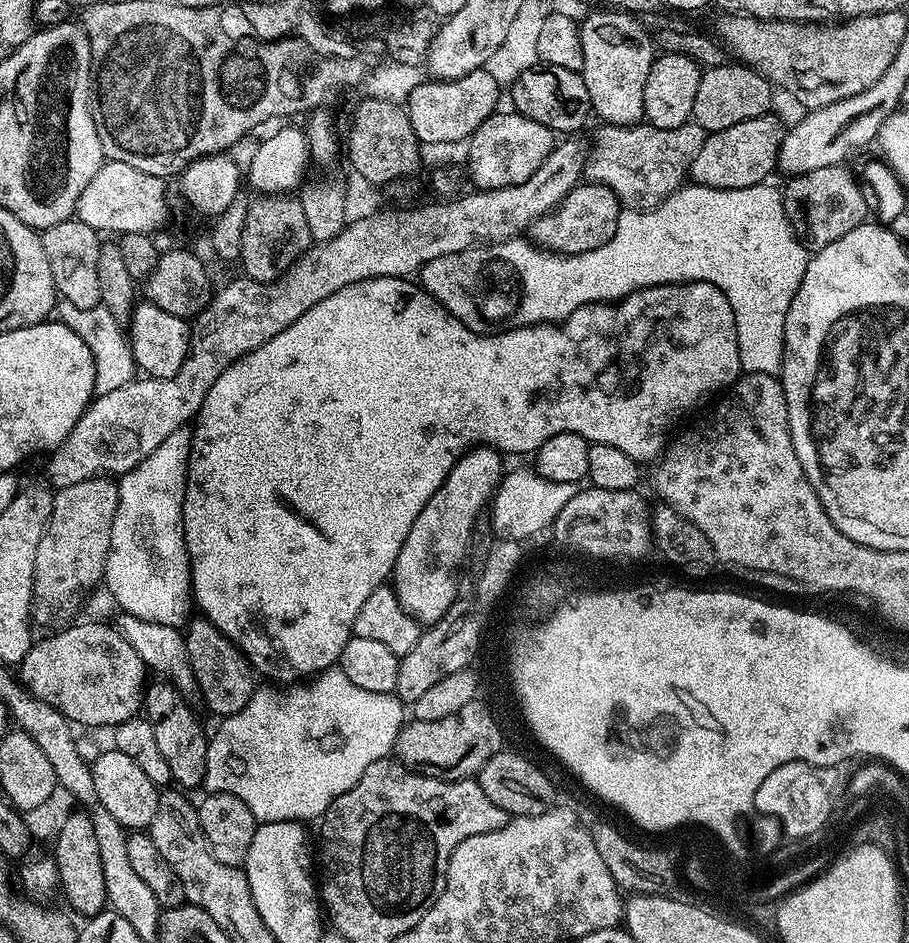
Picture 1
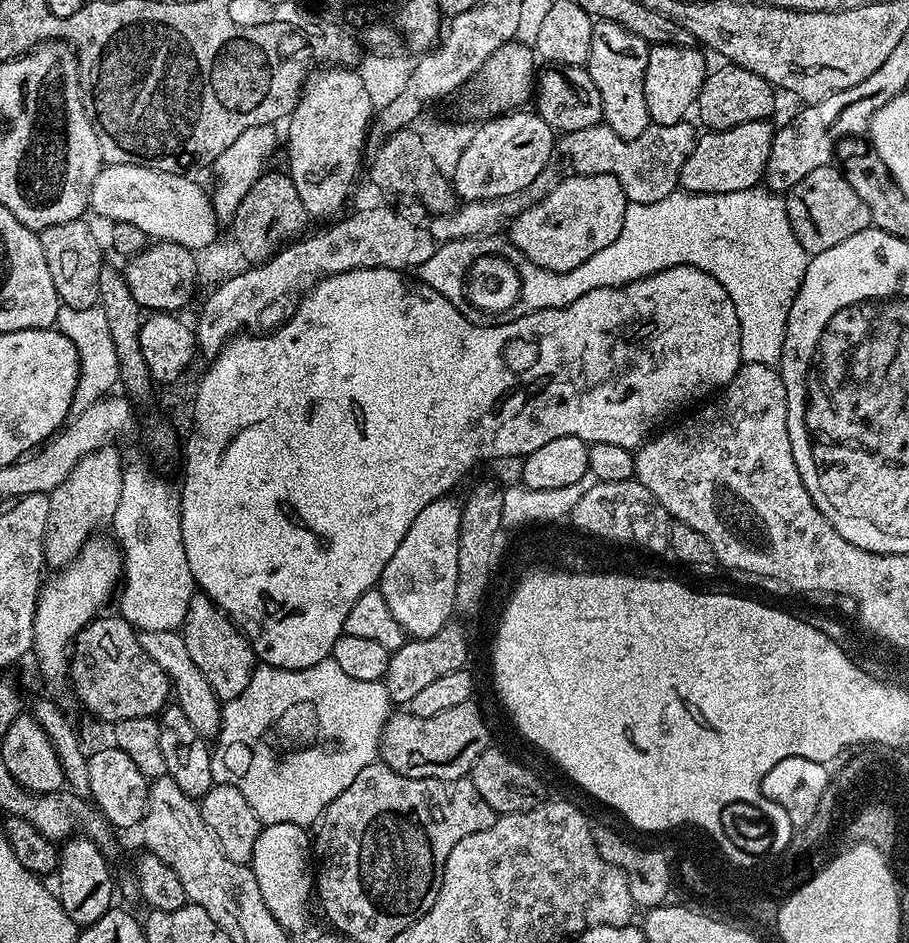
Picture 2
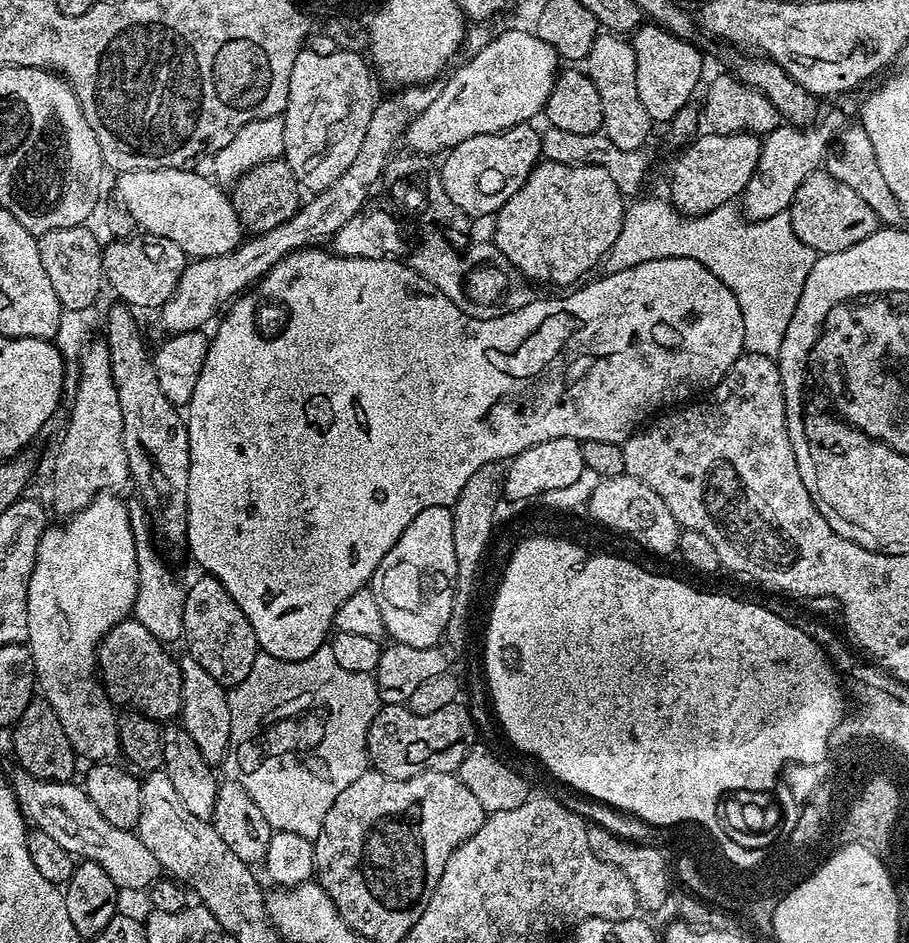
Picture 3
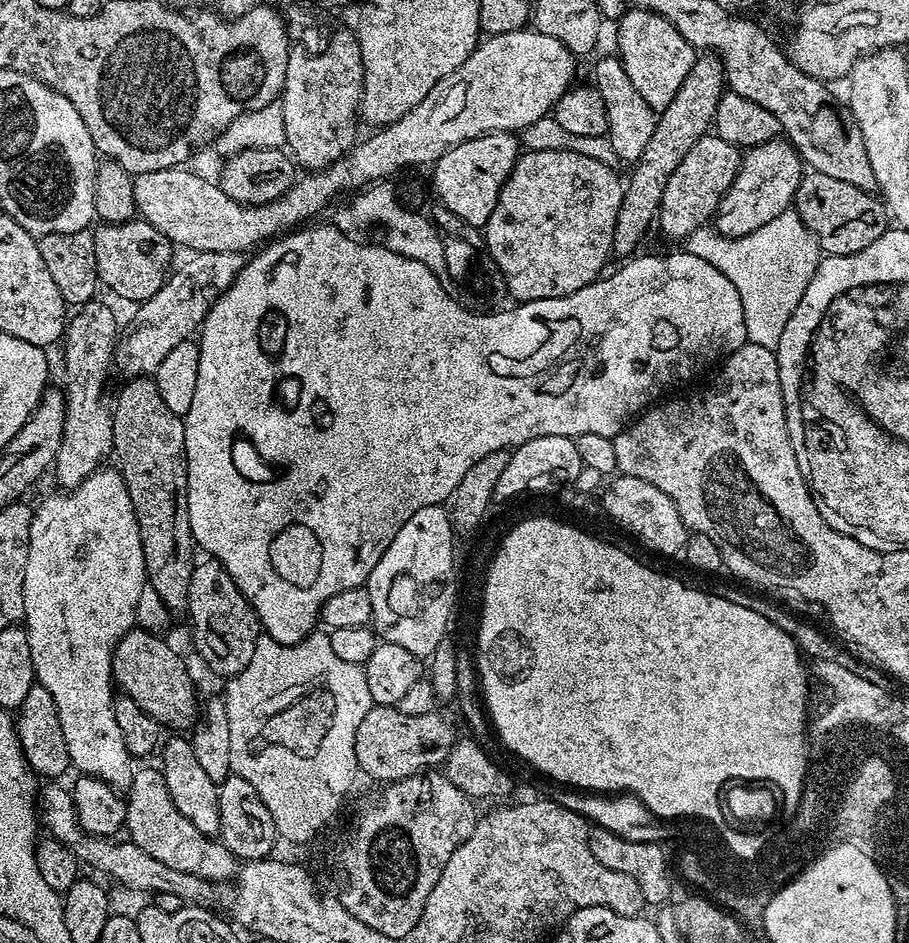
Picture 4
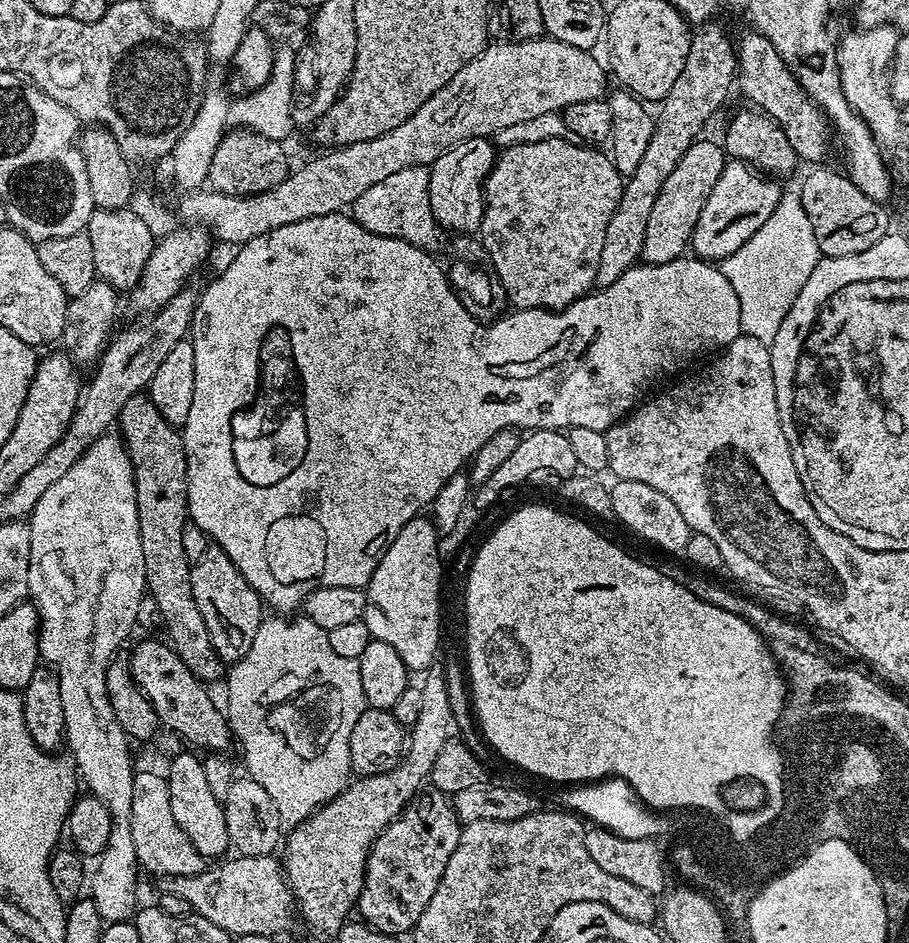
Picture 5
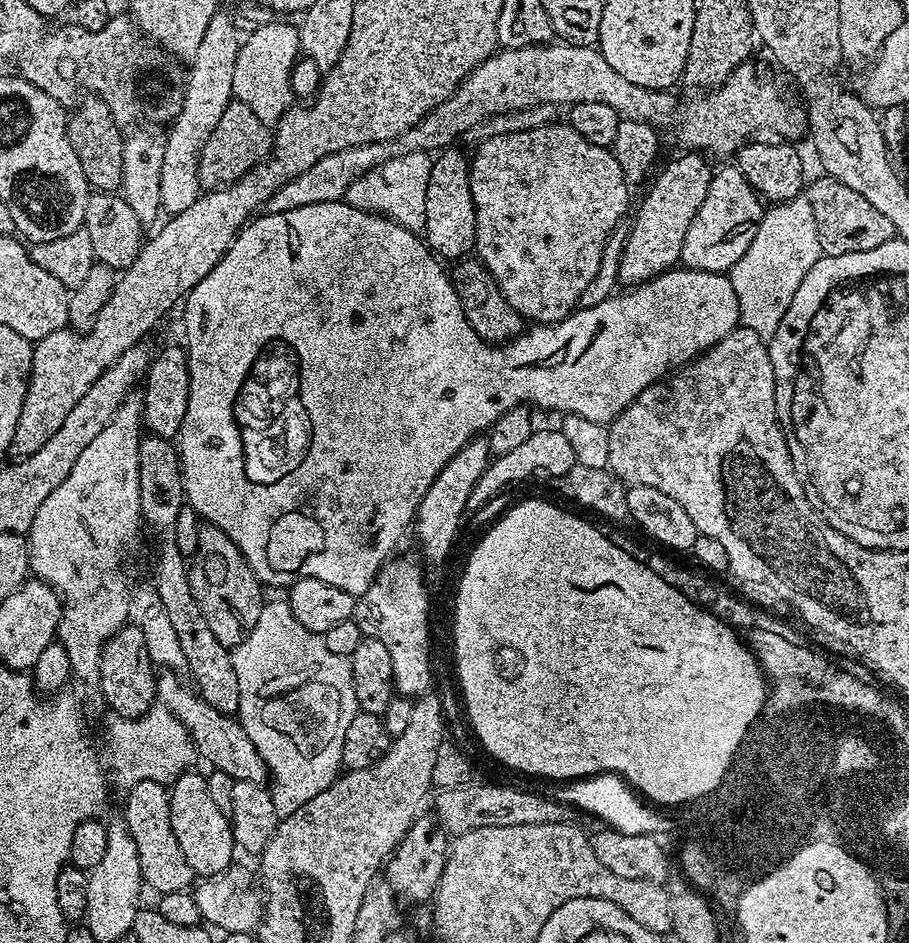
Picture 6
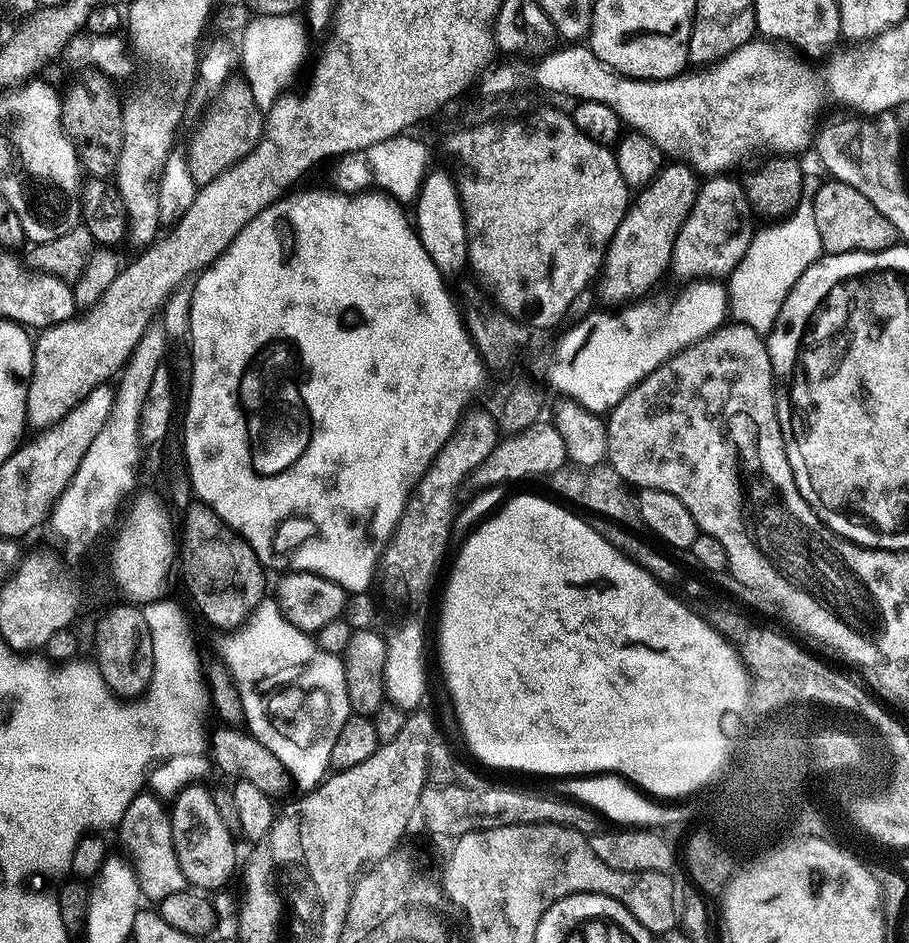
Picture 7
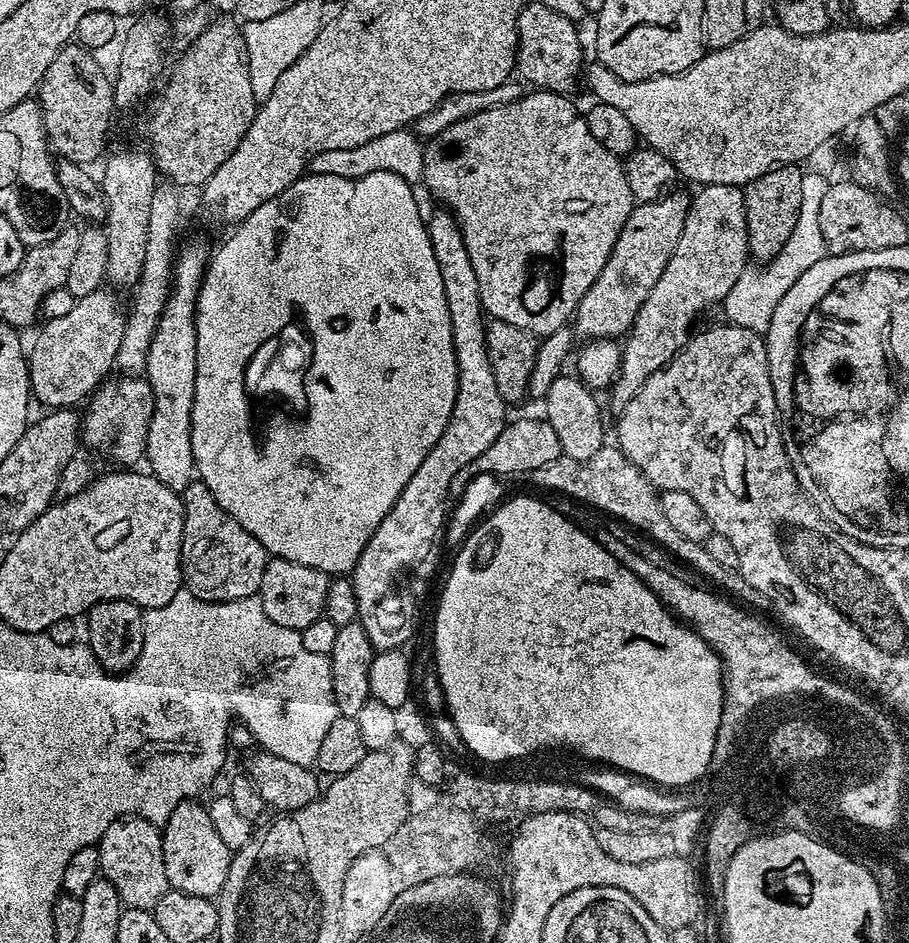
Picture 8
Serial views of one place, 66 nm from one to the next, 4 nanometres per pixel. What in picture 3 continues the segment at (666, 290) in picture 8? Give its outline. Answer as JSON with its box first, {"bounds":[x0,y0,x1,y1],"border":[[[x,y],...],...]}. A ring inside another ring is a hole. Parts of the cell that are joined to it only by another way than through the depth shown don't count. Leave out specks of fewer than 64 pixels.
{"bounds":[738,112,841,221],"border":[[[836,112],[830,113],[824,121],[822,120],[815,126],[793,126],[784,122],[763,137],[760,145],[760,164],[746,182],[744,194],[738,200],[738,204],[744,207],[744,212],[748,215],[745,217],[749,221],[765,220],[779,212],[787,212],[798,186],[806,182],[806,178],[821,167],[826,156],[824,150],[835,134],[836,127],[837,132],[841,127],[840,116]]]}

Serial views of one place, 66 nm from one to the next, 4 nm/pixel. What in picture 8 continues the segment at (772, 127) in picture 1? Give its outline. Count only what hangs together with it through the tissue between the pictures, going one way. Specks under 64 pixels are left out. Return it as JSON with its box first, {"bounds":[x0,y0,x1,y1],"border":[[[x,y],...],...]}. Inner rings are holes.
{"bounds":[574,190,690,341],"border":[[[673,190],[660,200],[636,204],[630,218],[626,218],[626,226],[622,226],[622,234],[618,234],[618,242],[614,242],[614,250],[602,266],[602,274],[586,290],[582,302],[578,302],[574,317],[574,332],[581,341],[616,340],[623,337],[631,328],[642,302],[650,298],[650,290],[654,290],[654,282],[662,278],[662,270],[666,270],[666,262],[670,262],[670,254],[674,254],[674,246],[678,246],[678,238],[682,234],[682,226],[686,226],[686,214],[690,203],[689,193]]]}

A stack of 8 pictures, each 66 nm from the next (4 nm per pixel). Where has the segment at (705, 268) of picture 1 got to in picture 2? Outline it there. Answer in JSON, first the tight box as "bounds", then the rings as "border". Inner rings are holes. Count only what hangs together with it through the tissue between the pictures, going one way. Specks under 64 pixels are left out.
{"bounds":[418,186,810,366],"border":[[[757,186],[750,190],[727,192],[726,194],[706,194],[705,192],[693,194],[683,190],[677,190],[658,202],[650,202],[649,204],[629,204],[626,214],[622,218],[622,231],[619,232],[618,238],[614,238],[614,242],[610,242],[610,246],[606,246],[603,250],[598,250],[598,254],[593,254],[591,258],[586,258],[586,262],[582,262],[582,266],[574,266],[574,270],[566,270],[565,272],[546,270],[542,266],[530,262],[530,258],[526,258],[524,254],[519,252],[512,244],[511,240],[501,238],[499,235],[494,235],[482,236],[471,240],[447,240],[444,244],[437,244],[434,254],[430,254],[430,258],[426,258],[426,262],[420,264],[418,279],[420,283],[429,284],[431,288],[438,290],[438,294],[445,296],[445,298],[447,298],[470,322],[474,322],[475,324],[505,324],[514,318],[522,318],[531,312],[546,310],[550,306],[549,302],[577,300],[578,298],[582,298],[582,294],[586,294],[595,288],[617,288],[623,284],[629,284],[635,280],[646,278],[655,272],[661,272],[662,270],[673,268],[674,266],[689,264],[713,276],[722,286],[722,290],[726,290],[726,294],[730,294],[730,302],[734,302],[734,310],[738,314],[741,361],[745,364],[770,364],[776,366],[779,365],[782,346],[786,342],[786,322],[790,318],[790,306],[794,306],[794,298],[802,286],[802,278],[806,274],[808,261],[810,259],[810,253],[804,249],[802,242],[798,242],[798,238],[790,226],[790,218],[788,217],[788,211],[786,210],[784,201],[785,197],[783,195],[777,194],[764,186]]]}

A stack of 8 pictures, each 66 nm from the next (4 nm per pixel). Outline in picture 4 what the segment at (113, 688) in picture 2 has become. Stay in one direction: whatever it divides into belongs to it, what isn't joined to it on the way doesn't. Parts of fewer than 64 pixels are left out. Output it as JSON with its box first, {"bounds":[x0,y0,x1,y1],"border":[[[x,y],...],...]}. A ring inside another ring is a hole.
{"bounds":[112,626,202,730],"border":[[[134,626],[118,642],[118,646],[112,655],[112,678],[115,687],[123,695],[134,698],[150,718],[154,718],[164,730],[185,730],[191,729],[197,723],[202,712],[202,704],[196,701],[196,688],[192,685],[192,676],[188,673],[188,668],[184,665],[184,660],[164,641],[163,635],[147,632],[145,628]]]}

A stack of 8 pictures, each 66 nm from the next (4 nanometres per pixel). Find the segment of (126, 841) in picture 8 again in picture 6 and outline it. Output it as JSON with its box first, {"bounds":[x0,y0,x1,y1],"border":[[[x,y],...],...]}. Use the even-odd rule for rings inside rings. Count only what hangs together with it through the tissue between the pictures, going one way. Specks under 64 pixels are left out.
{"bounds":[122,780,194,894],"border":[[[143,780],[127,789],[128,801],[124,804],[122,815],[134,838],[134,846],[138,848],[140,878],[148,884],[156,894],[166,892],[183,892],[194,884],[192,871],[186,866],[186,858],[182,858],[182,850],[178,850],[178,838],[174,838],[174,826],[170,826],[170,806],[167,787],[153,780]]]}

